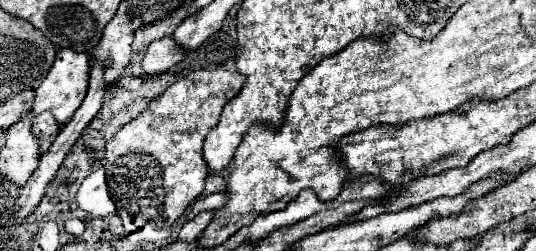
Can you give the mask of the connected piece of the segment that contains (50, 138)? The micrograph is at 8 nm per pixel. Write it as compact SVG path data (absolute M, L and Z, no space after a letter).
M42 112L34 118L32 122L32 134L36 134L38 142L40 142L40 154L44 154L44 150L48 150L48 146L52 146L52 142L56 140L56 134L60 132L58 122L52 118L52 114Z

